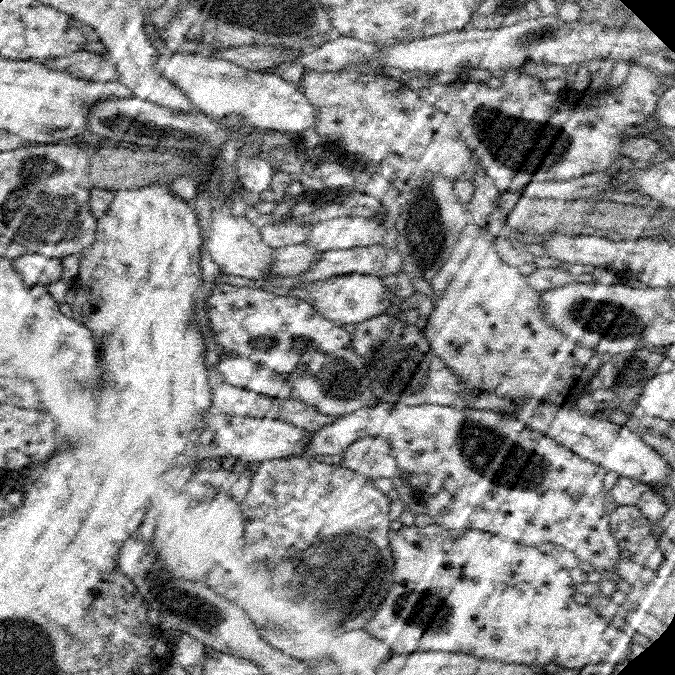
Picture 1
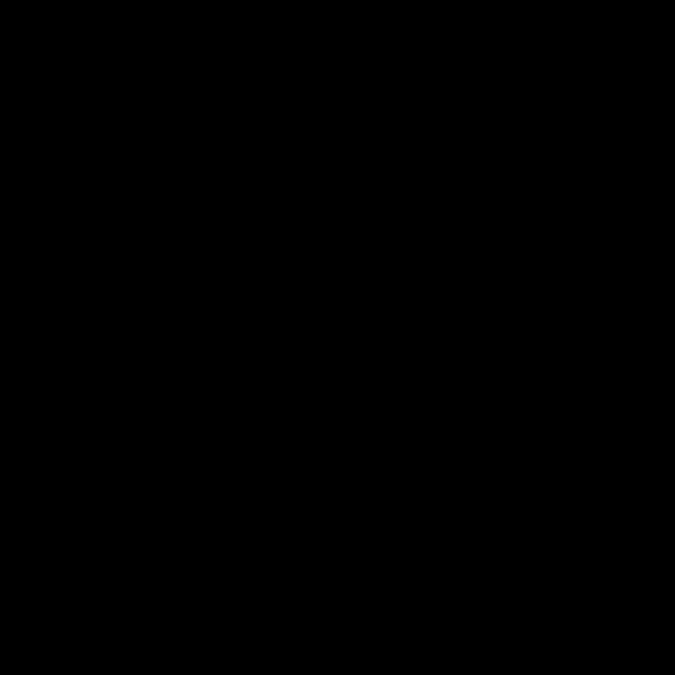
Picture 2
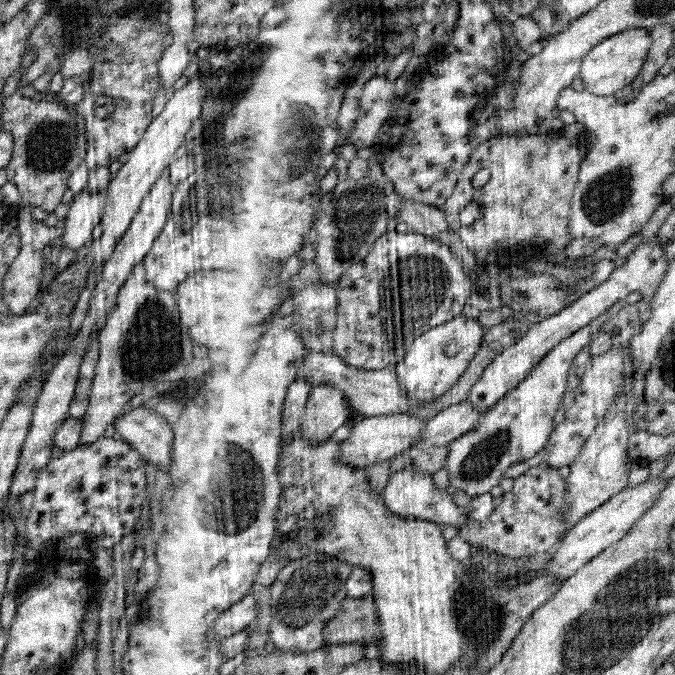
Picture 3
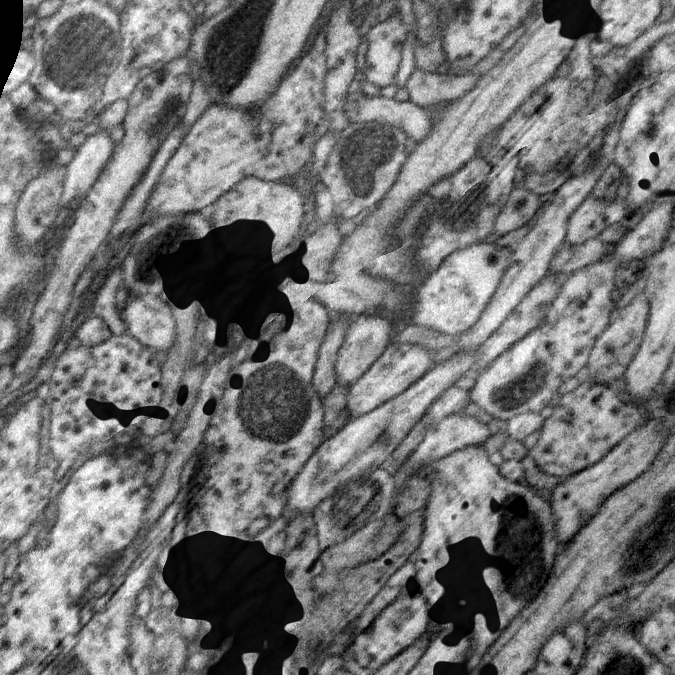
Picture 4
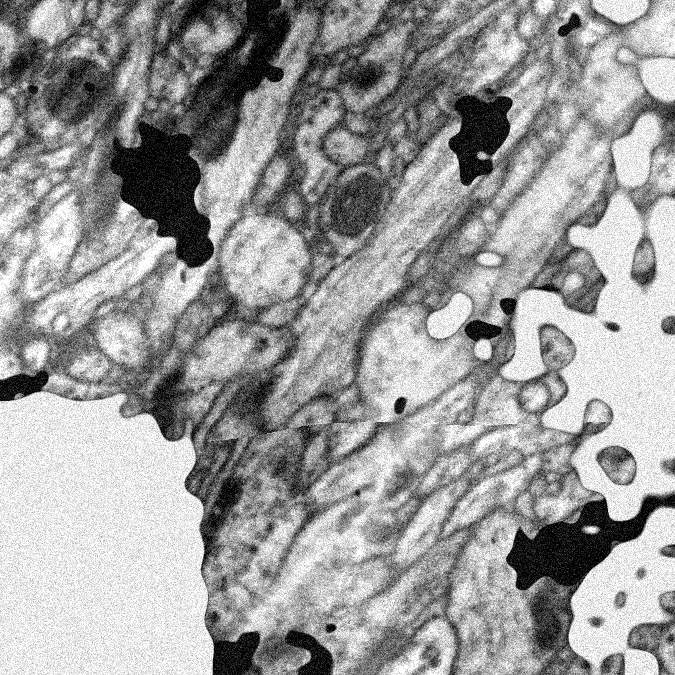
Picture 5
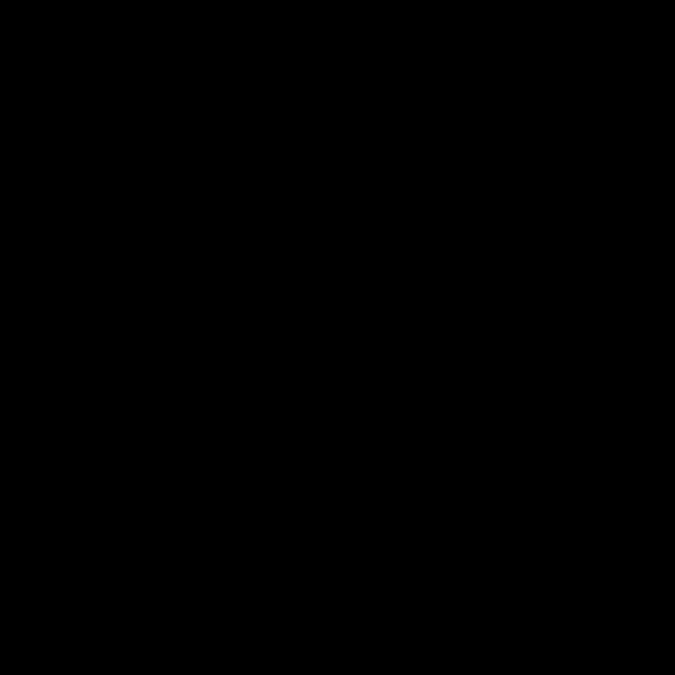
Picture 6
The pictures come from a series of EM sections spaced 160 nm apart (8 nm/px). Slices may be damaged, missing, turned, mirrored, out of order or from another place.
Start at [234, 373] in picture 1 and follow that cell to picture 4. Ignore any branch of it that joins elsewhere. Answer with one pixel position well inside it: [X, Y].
[368, 335]

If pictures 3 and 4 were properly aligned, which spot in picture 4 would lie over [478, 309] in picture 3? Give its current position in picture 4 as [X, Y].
[523, 227]

